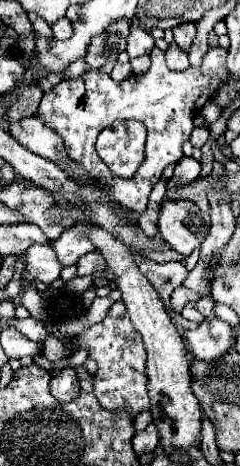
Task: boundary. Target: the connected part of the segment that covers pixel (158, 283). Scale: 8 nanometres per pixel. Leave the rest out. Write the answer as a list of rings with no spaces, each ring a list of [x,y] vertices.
[[[145,260],[139,264],[141,272],[145,278],[151,280],[153,288],[159,292],[159,298],[163,300],[165,306],[169,306],[171,302],[171,292],[183,284],[183,280],[187,278],[187,268],[181,262],[165,262],[165,264],[157,264],[153,260]]]

